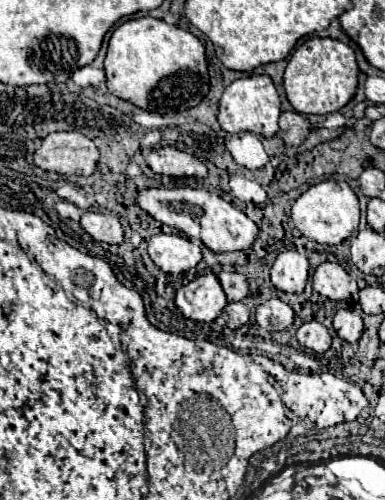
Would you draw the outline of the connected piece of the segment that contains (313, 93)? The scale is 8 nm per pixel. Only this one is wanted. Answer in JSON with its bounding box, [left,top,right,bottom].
[285,38,359,114]

